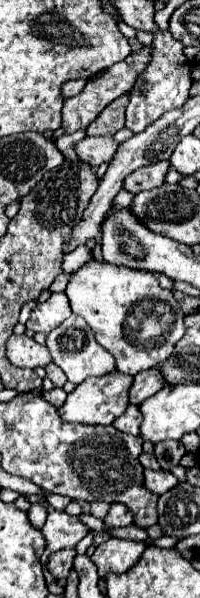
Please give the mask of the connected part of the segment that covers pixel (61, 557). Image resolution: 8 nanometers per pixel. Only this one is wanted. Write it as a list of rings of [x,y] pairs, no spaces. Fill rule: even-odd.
[[[60,550],[52,552],[48,560],[48,570],[56,580],[68,578],[68,572],[72,570],[72,560],[76,556],[76,550]]]

